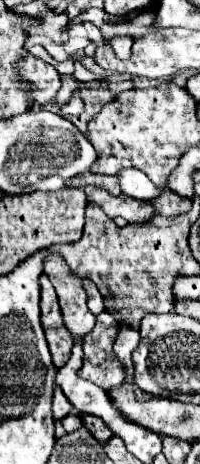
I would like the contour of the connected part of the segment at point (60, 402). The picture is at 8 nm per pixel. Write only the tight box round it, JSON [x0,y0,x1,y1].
[53,388,73,420]

